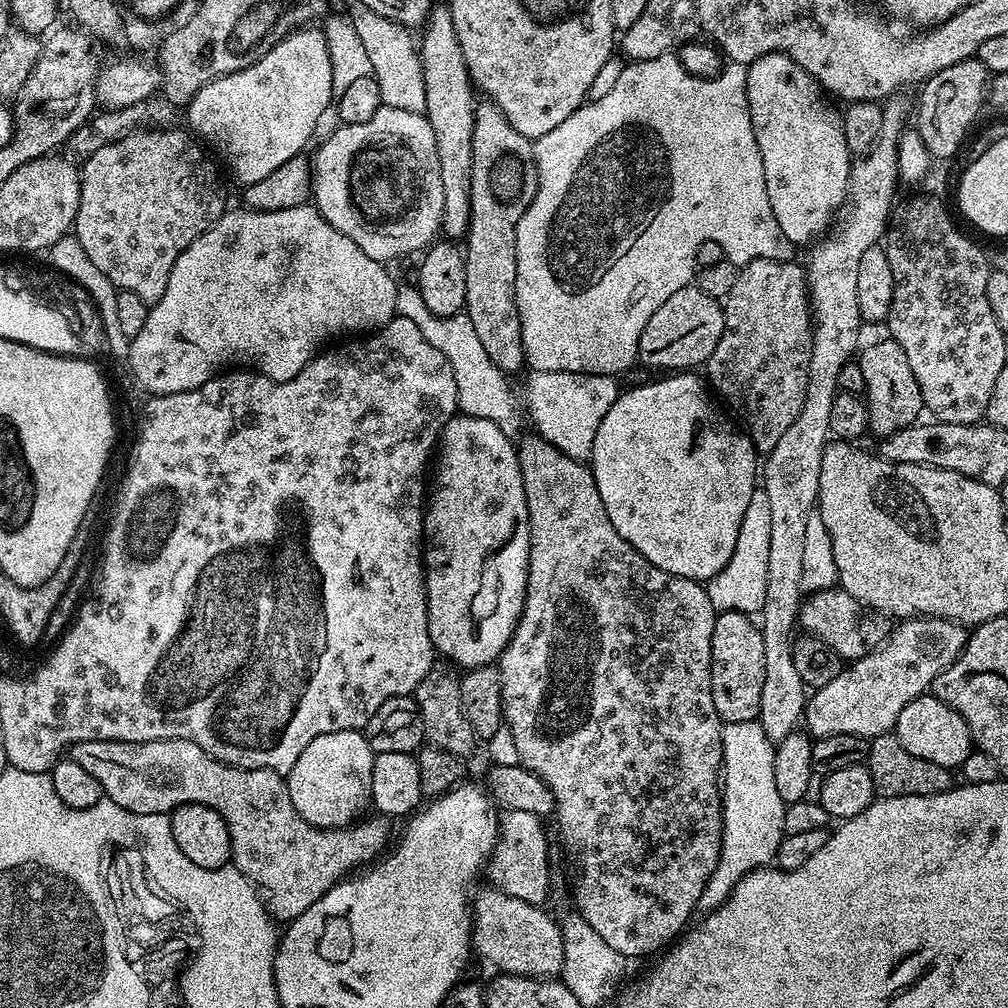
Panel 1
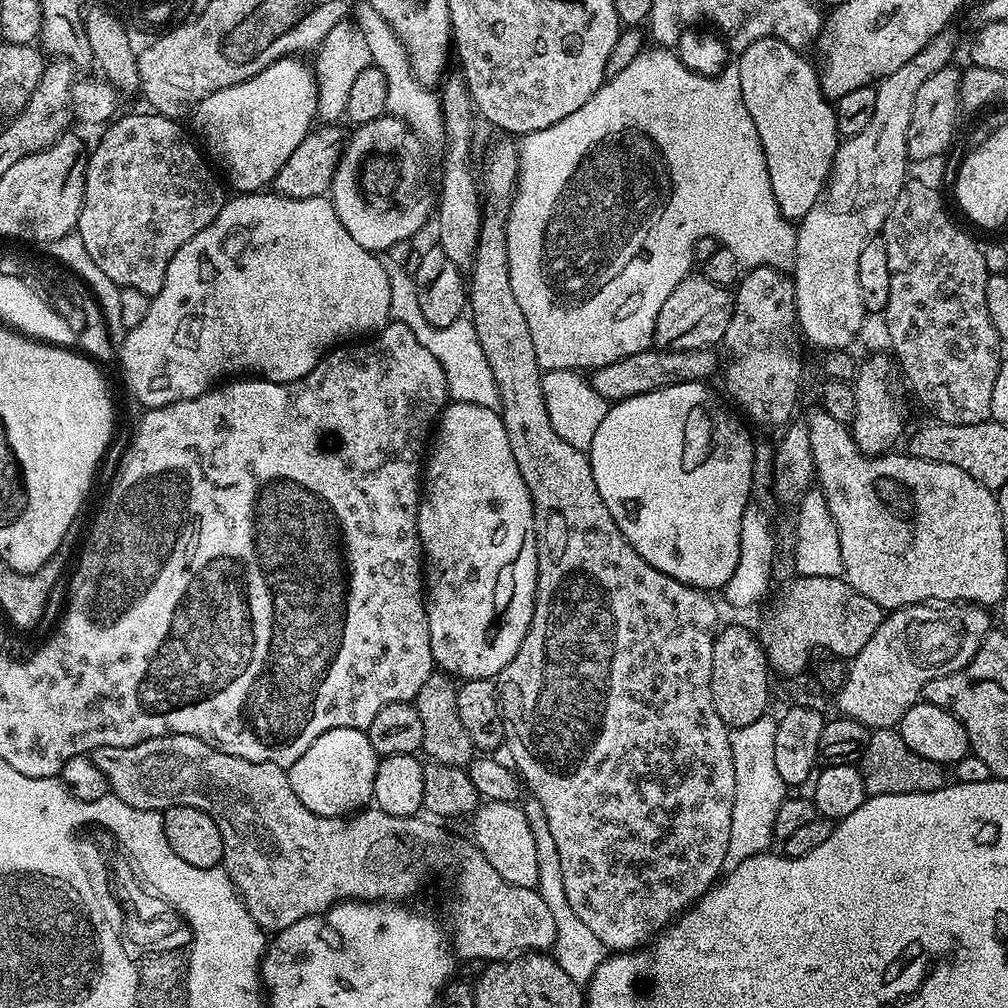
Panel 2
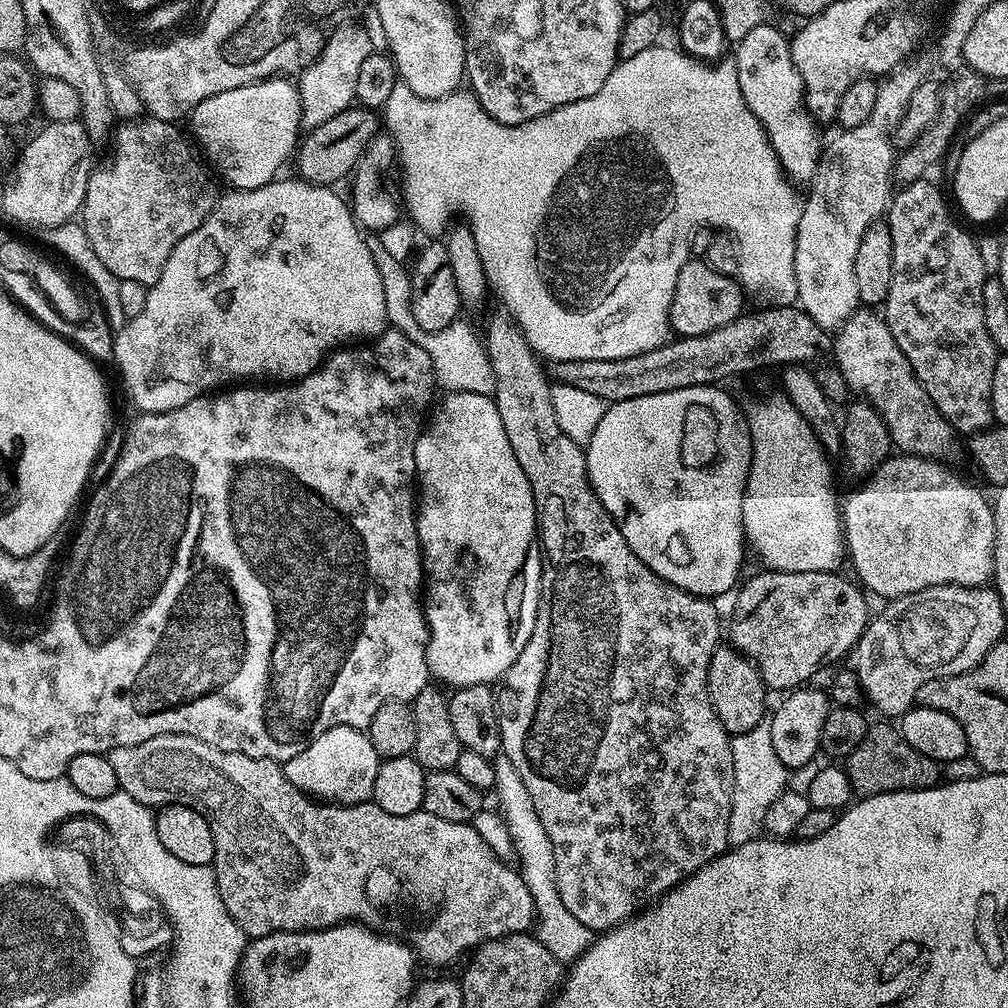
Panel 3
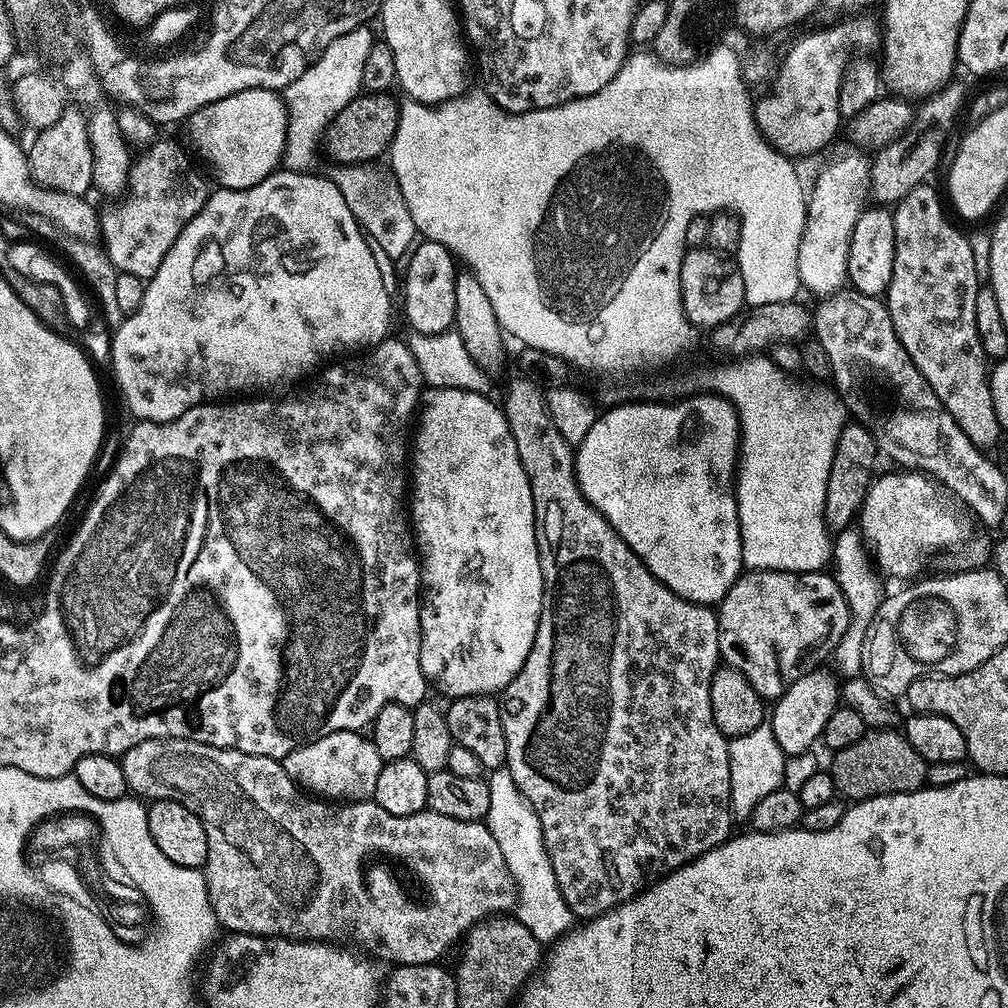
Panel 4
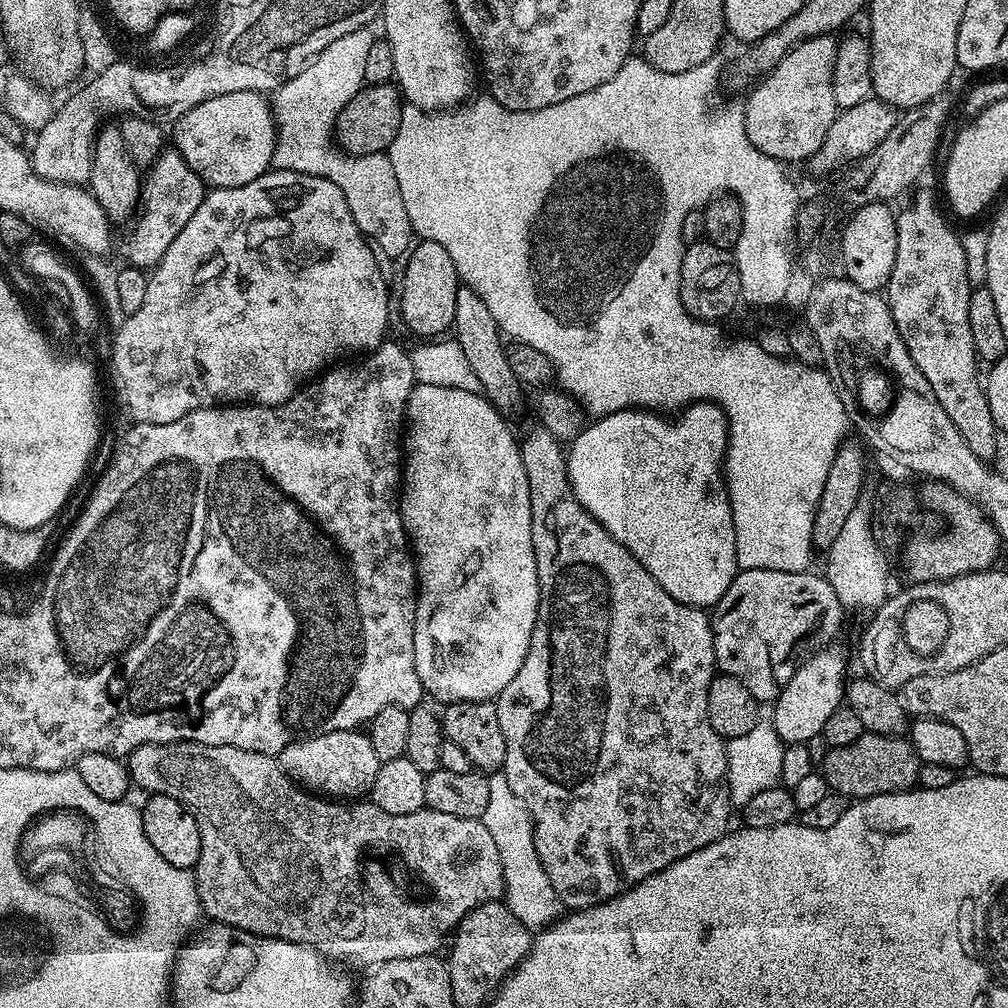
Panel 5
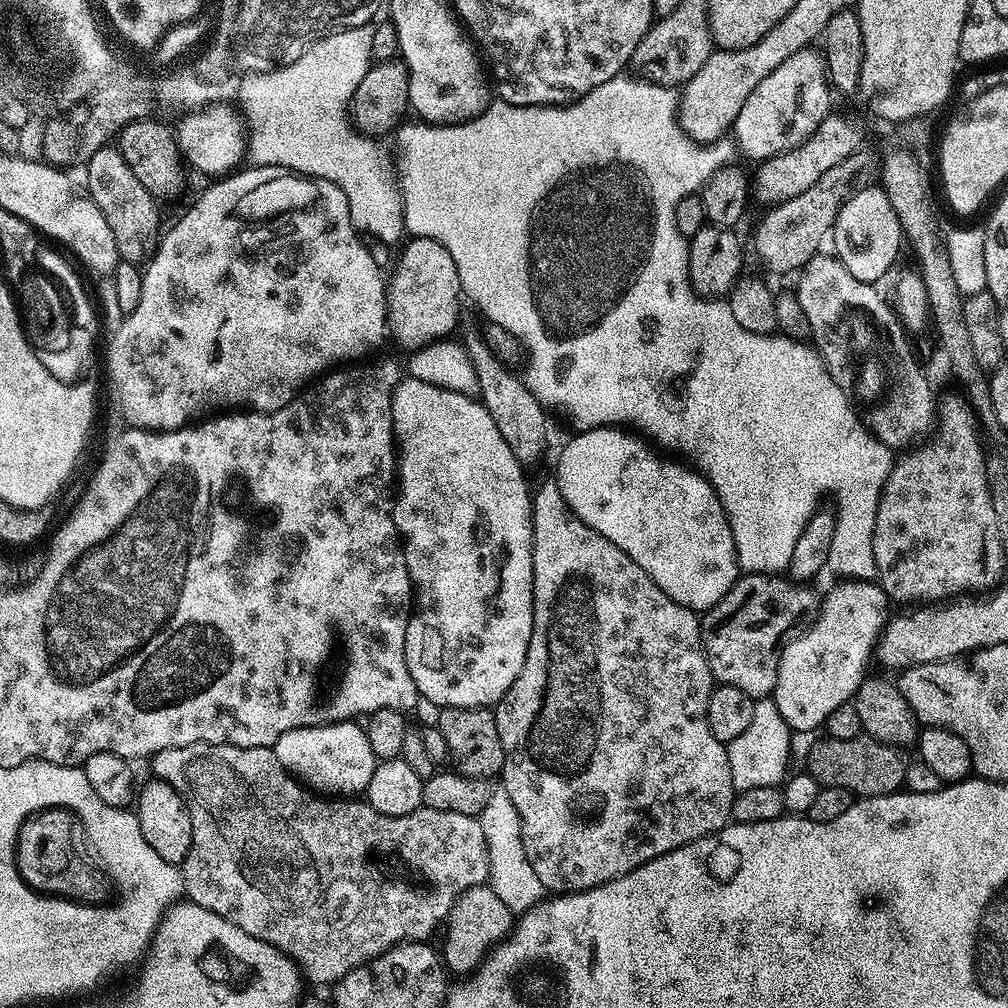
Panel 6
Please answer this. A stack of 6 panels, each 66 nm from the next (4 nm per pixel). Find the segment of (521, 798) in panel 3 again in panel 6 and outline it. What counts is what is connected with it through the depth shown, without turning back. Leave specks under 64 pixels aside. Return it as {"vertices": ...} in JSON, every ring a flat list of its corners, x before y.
{"vertices":[[503,786,493,787,490,802,486,802,486,810,478,817,482,826,482,834,486,834,486,846,490,858,488,879,494,894,506,902,513,914,523,914,545,899,546,889,538,882,538,874,530,866,530,858,526,858,526,850,522,846,522,826,518,818,518,810,514,810,514,802,510,802,510,794,506,794]]}

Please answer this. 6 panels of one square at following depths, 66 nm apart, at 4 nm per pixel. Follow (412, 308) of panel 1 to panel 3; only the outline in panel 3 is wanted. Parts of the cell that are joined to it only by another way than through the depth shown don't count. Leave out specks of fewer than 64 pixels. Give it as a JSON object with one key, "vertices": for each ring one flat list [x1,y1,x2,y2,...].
{"vertices":[[378,238,368,240,370,258,374,258,374,266,378,266,378,275,382,277,382,295,386,298,386,318,389,325,395,331,406,334,410,342,422,346,426,354,430,356,432,374,436,383,445,393,469,392,470,394,482,394,492,396,494,393,494,374,492,364,488,361,488,355,484,349,484,341,479,331,475,332,464,318,458,318,446,330,422,330,414,319,412,309,412,277,405,262,397,262,386,251]]}

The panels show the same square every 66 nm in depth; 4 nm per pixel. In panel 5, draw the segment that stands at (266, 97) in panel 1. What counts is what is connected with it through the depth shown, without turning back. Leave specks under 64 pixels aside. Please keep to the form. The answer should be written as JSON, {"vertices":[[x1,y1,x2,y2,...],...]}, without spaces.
{"vertices":[[231,92,230,94,222,94,221,96,212,96,208,100,203,100,198,106,191,108,182,119,175,121,176,128,176,144,175,151,182,154,182,158,200,175,200,179,205,185,212,188,237,188,238,186,246,186,246,182,254,182,254,178,258,178,263,172,272,168,272,155,276,149,276,117,272,115,272,104,269,103,261,93,258,92]]}

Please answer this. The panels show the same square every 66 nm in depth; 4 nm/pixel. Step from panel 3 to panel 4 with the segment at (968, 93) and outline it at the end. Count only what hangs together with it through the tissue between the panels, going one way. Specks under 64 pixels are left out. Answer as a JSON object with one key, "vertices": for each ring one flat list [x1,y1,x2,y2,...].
{"vertices":[[953,78,921,104,924,105,915,111,908,131,879,149,880,165,877,163,872,173,870,192,875,199,876,196,880,199,877,201,881,205,895,206,902,198,906,198,906,194,910,194,910,190,914,190,914,186,925,183,929,179,928,175,939,166,944,156,944,147,948,144,948,135,966,108,964,84,959,78]]}

